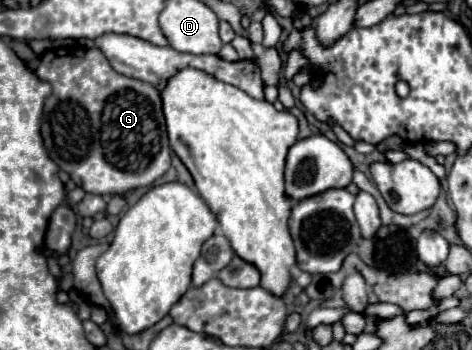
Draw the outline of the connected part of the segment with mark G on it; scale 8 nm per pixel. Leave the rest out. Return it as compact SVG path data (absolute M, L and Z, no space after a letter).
M59 48L41 56L37 76L51 84L53 92L45 100L41 134L51 160L65 170L71 180L89 194L125 194L129 190L151 186L171 166L171 148L167 142L165 118L159 90L153 84L127 78L111 68L97 48Z

